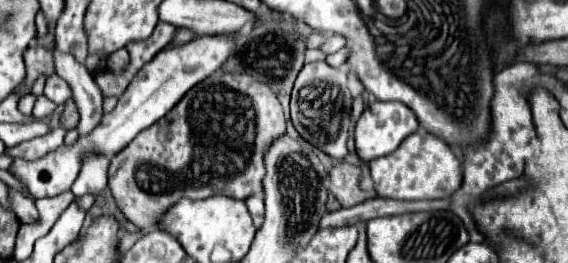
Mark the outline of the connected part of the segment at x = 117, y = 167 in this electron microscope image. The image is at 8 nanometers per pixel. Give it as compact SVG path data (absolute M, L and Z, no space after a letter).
M217 71L217 73L209 75L203 83L197 83L191 91L185 93L185 97L171 109L171 119L155 123L155 137L143 137L143 143L127 145L125 149L121 149L113 157L113 161L109 165L109 189L115 197L119 209L123 211L123 215L131 223L135 223L139 229L151 231L151 229L155 229L155 225L159 225L163 213L183 197L187 197L187 199L207 199L207 197L213 197L213 195L227 195L227 197L233 197L233 199L247 199L251 195L263 195L263 183L261 183L263 177L265 177L263 157L265 157L267 147L275 139L279 139L281 135L285 135L285 117L283 117L283 109L281 109L279 99L275 97L275 93L271 89L267 89L265 83L255 83L255 79L251 79L251 75L231 75L231 73L219 73Z

